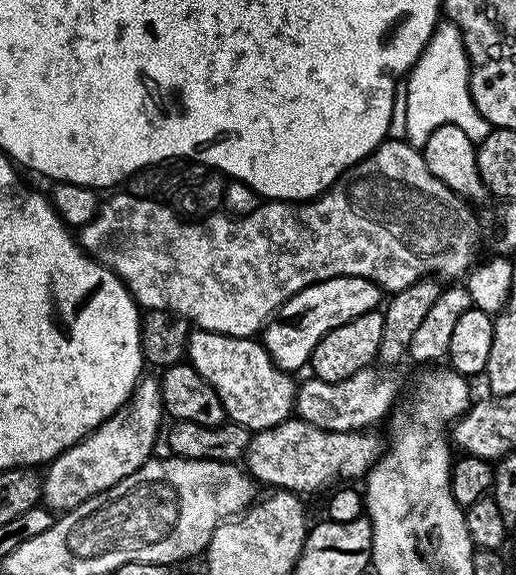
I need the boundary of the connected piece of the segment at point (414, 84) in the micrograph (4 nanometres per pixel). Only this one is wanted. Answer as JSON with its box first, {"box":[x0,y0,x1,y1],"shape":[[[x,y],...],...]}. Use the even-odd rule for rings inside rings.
{"box":[401,19,489,147],"shape":[[[443,19],[435,26],[429,43],[421,51],[417,63],[405,78],[407,102],[402,102],[401,117],[407,128],[408,145],[421,147],[442,125],[461,127],[465,135],[476,143],[485,139],[489,131],[487,121],[479,114],[471,98],[471,63],[463,46],[461,31],[453,22]]]}

